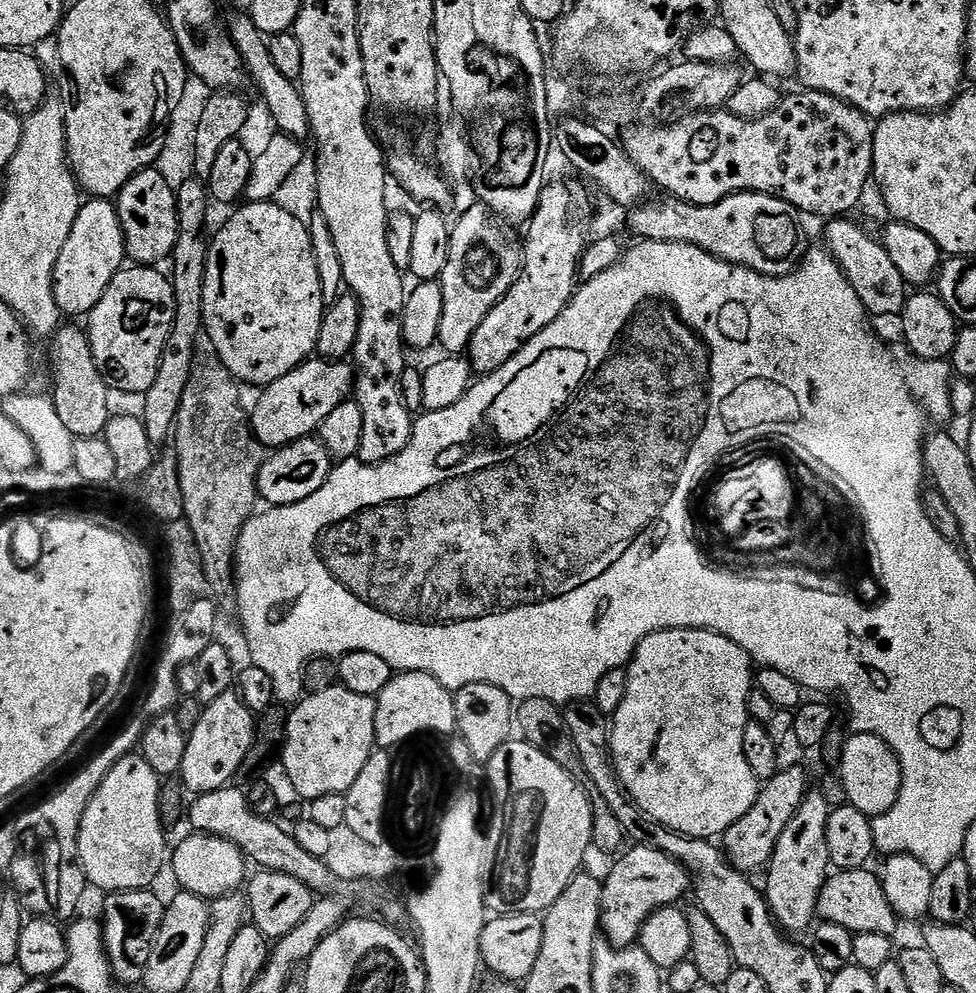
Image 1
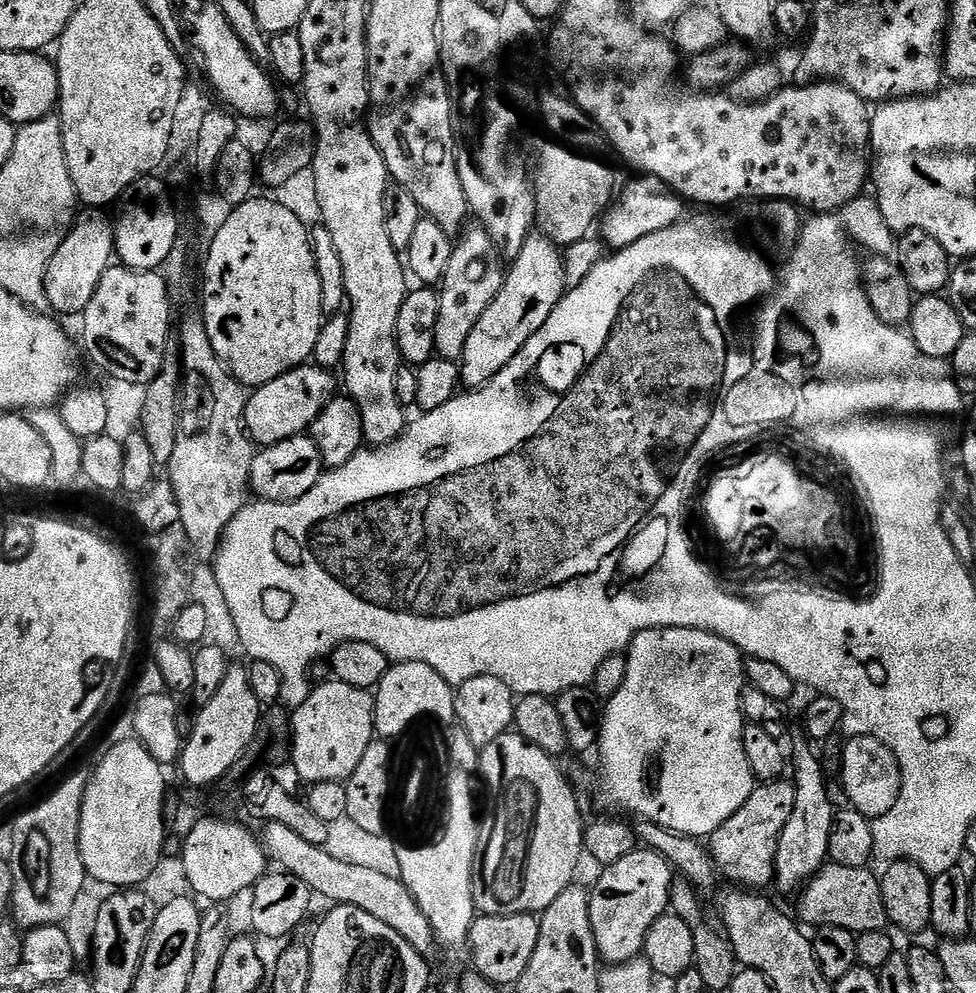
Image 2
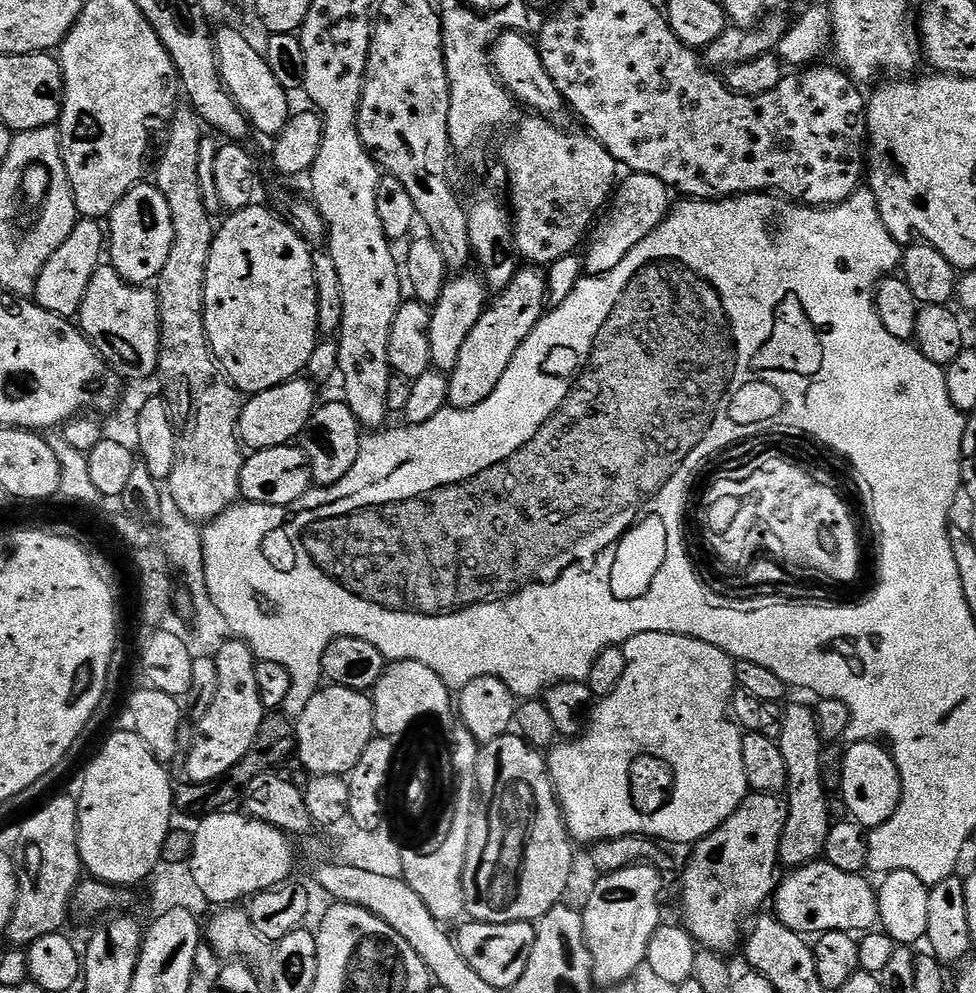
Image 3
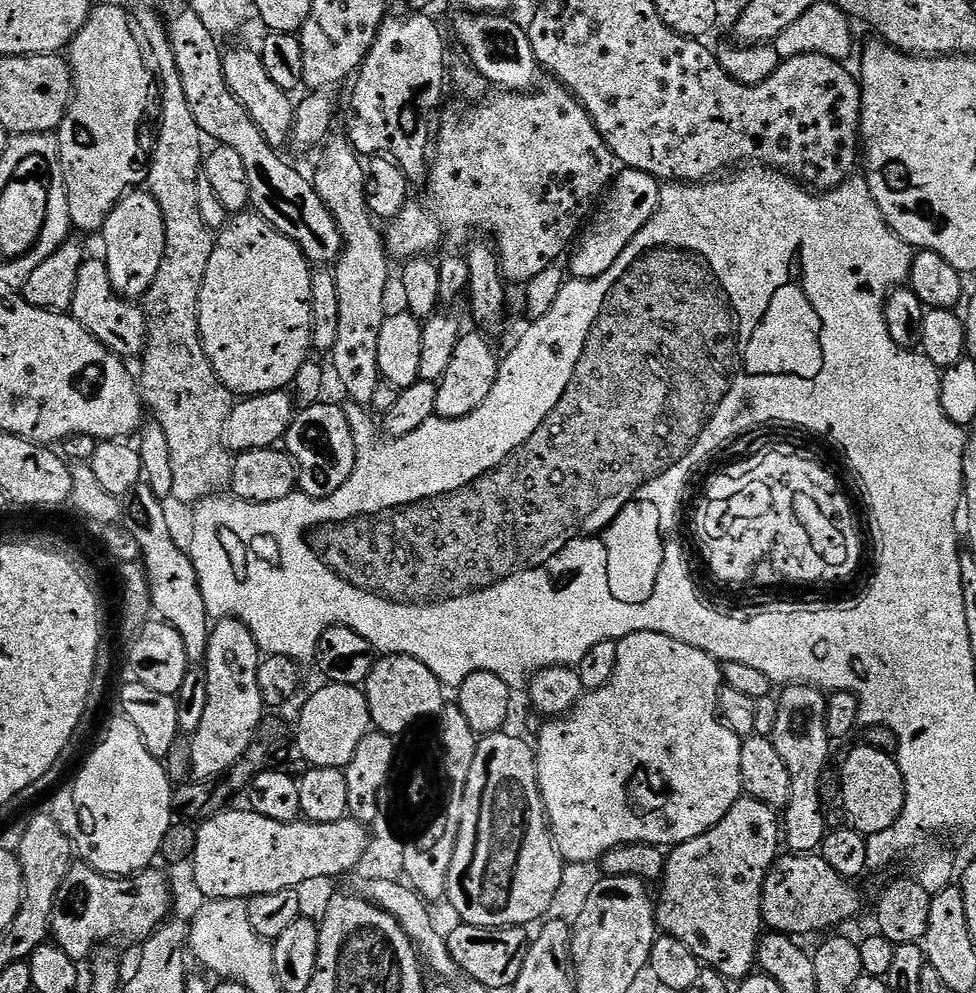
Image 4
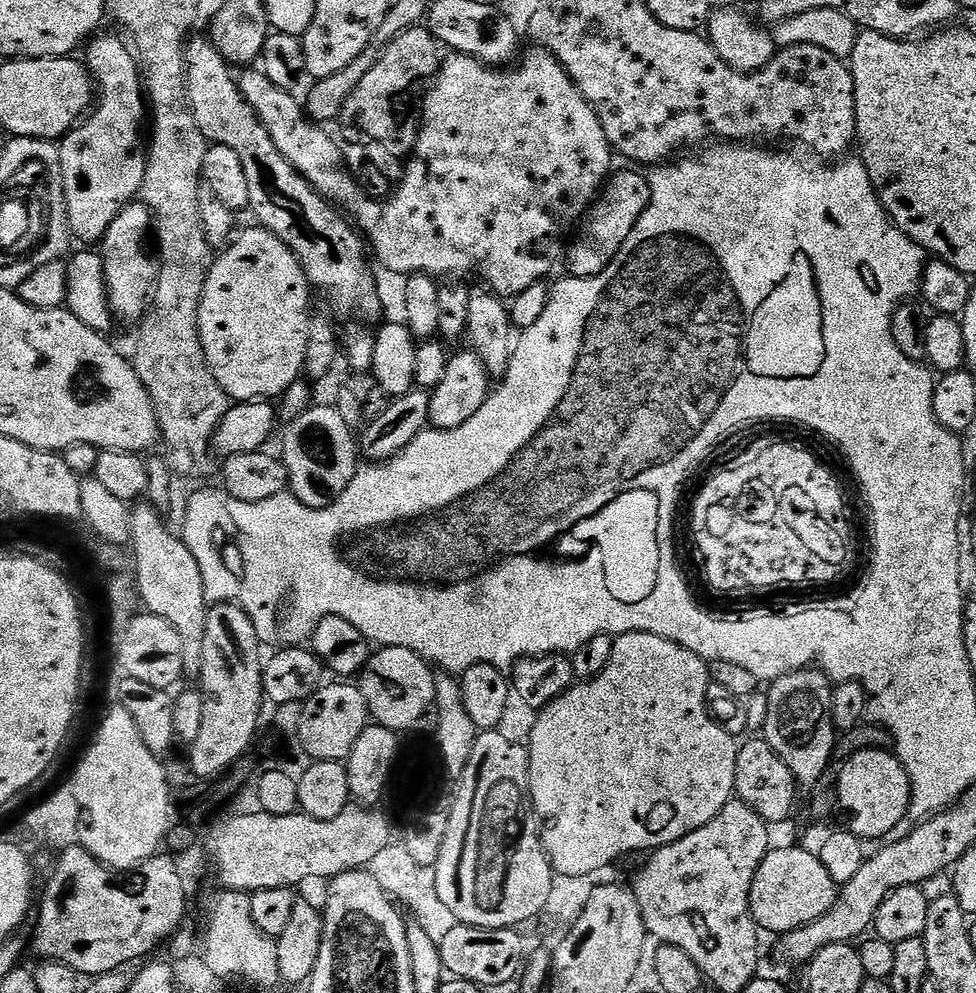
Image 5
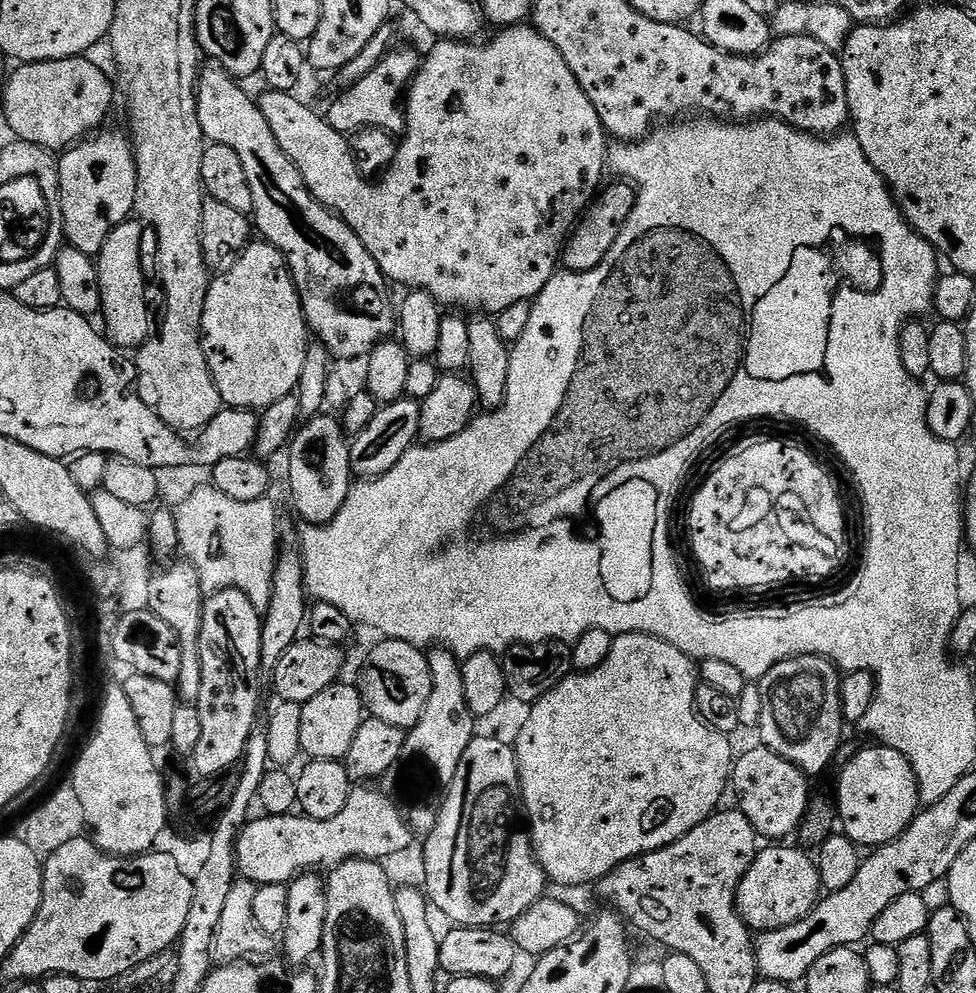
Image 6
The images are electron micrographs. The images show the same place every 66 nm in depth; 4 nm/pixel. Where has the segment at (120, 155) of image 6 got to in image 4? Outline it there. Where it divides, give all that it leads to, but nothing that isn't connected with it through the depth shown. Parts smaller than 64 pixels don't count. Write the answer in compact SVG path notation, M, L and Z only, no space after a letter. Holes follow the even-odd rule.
M97 3L95 7L93 7L92 13L88 15L88 20L82 26L82 30L73 38L70 47L67 49L66 59L72 66L72 86L74 95L72 103L68 105L68 110L64 114L64 121L61 122L59 126L58 139L60 142L62 174L64 175L64 185L66 186L66 194L68 195L68 205L70 206L70 218L72 219L72 228L75 229L75 231L99 233L101 229L103 229L106 218L114 210L116 203L118 203L127 192L133 191L133 189L139 185L136 184L139 180L141 183L141 181L145 179L146 172L142 167L142 164L140 168L140 123L143 122L144 115L148 112L148 99L150 99L151 96L153 99L154 96L154 72L150 67L149 57L142 47L141 37L134 27L133 21L132 24L128 21L127 10L119 8L116 4Z

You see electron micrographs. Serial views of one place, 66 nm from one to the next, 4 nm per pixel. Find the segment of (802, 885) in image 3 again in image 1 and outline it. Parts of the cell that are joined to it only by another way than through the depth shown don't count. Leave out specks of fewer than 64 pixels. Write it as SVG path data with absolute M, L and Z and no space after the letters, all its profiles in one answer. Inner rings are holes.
M840 870L829 875L824 888L816 897L816 915L823 922L846 926L853 934L886 934L895 937L898 917L886 898L886 890L880 885L879 875L869 870Z

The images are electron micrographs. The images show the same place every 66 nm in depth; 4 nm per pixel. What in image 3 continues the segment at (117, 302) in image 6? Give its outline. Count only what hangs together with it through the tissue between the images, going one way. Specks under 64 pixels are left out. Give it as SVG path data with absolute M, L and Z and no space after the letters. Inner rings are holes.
M141 182L135 184L133 188L126 193L118 202L118 206L114 206L111 216L106 220L106 252L110 257L110 263L114 271L120 275L127 284L135 284L137 286L148 286L159 277L162 266L166 266L166 258L170 258L170 246L174 246L174 218L170 218L170 205L167 204L166 198L162 198L162 190L156 188L155 183Z

